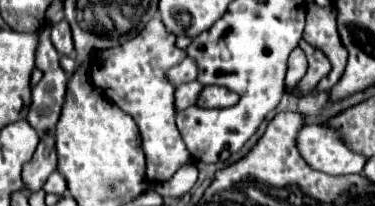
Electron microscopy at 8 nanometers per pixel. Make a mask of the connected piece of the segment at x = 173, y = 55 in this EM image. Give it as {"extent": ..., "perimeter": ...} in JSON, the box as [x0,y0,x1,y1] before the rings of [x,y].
{"extent":[90,18,192,184],"perimeter":[[[152,18],[140,34],[124,44],[98,50],[90,64],[92,82],[100,86],[120,110],[134,118],[146,154],[146,178],[154,184],[172,178],[184,162],[192,160],[174,122],[174,86],[166,82],[166,70],[186,58],[184,50],[174,46],[174,40],[174,34],[162,26],[160,18]]]}

